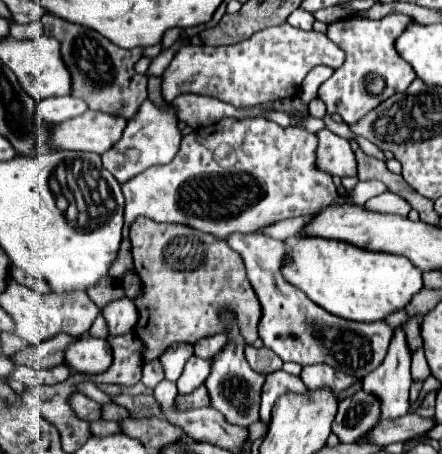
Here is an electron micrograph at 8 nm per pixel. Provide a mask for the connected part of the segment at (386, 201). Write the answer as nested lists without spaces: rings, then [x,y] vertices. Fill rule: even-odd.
[[[385,192],[385,194],[381,194],[381,196],[371,198],[371,200],[365,204],[365,208],[371,208],[373,212],[399,214],[399,216],[407,216],[409,210],[411,210],[411,206],[409,206],[403,198],[399,198],[397,194],[393,194],[393,192]]]

